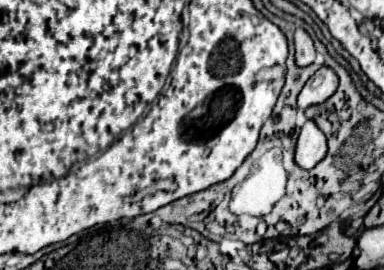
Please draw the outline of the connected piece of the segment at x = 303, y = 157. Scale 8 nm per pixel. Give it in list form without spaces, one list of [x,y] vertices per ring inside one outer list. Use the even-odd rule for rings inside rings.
[[[308,120],[298,136],[296,164],[304,170],[310,170],[326,156],[326,152],[328,152],[328,144],[324,132],[312,120]]]

